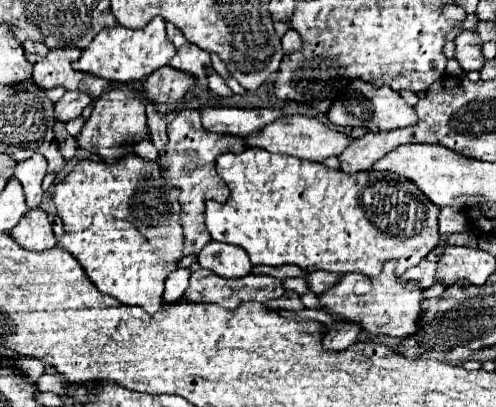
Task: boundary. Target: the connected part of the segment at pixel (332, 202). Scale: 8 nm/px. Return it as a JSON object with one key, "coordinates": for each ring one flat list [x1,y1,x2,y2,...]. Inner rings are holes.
{"coordinates":[[244,150,242,154,222,154,216,158,216,172,230,188,226,204,206,202,206,226,216,242,234,244,246,250,252,264,282,266,296,264,306,272,326,270,334,274,362,272,370,278,380,274,384,262,396,260,396,276,402,276,410,266,420,264,428,252,438,246,438,206,432,206,400,176,388,178,386,172,366,170,360,174,344,174,342,170,326,168,324,164,302,160,266,150]]}

